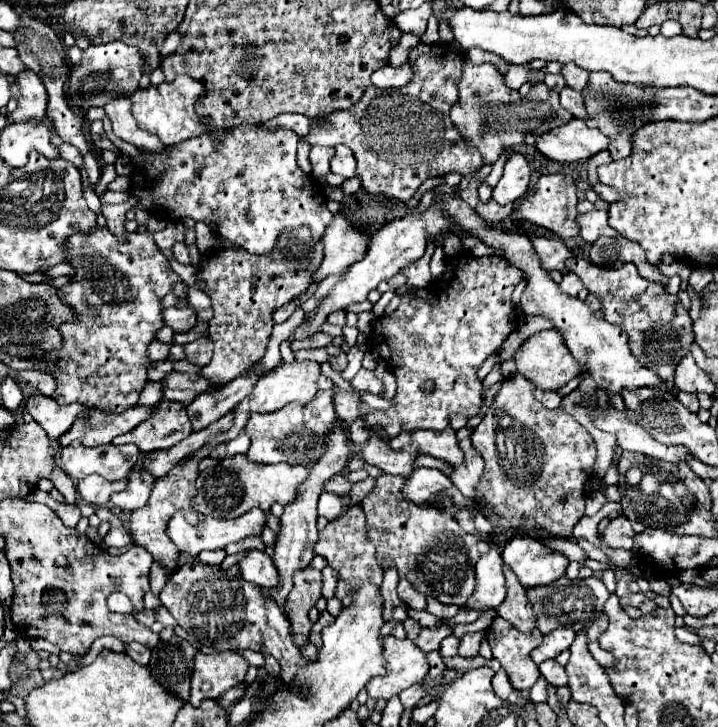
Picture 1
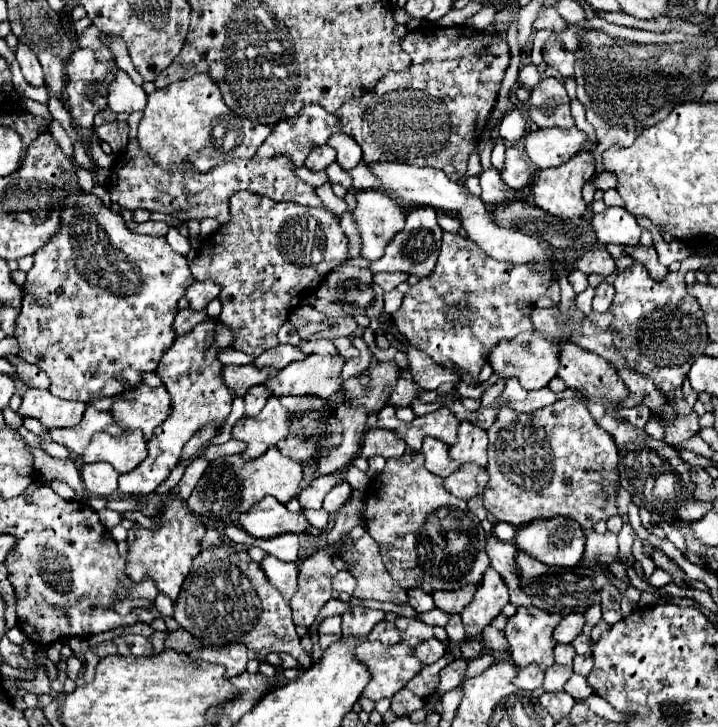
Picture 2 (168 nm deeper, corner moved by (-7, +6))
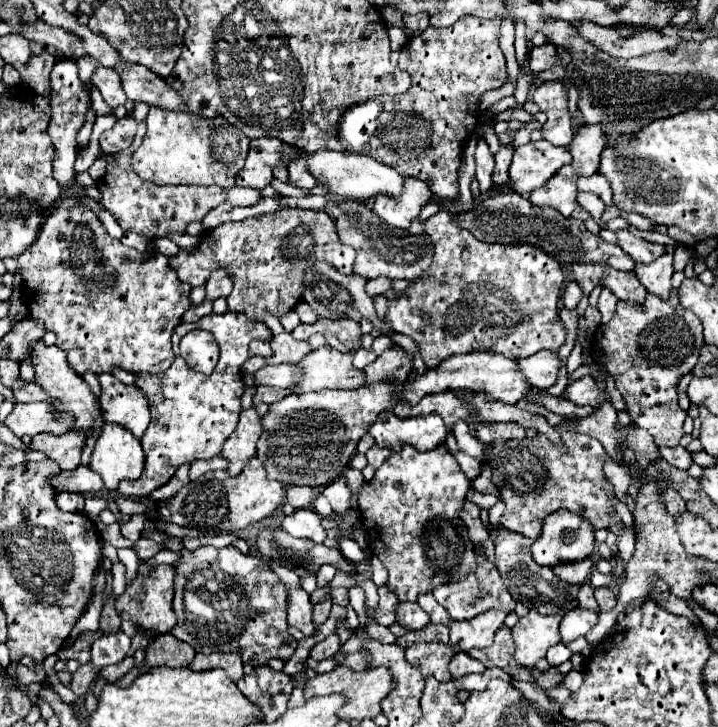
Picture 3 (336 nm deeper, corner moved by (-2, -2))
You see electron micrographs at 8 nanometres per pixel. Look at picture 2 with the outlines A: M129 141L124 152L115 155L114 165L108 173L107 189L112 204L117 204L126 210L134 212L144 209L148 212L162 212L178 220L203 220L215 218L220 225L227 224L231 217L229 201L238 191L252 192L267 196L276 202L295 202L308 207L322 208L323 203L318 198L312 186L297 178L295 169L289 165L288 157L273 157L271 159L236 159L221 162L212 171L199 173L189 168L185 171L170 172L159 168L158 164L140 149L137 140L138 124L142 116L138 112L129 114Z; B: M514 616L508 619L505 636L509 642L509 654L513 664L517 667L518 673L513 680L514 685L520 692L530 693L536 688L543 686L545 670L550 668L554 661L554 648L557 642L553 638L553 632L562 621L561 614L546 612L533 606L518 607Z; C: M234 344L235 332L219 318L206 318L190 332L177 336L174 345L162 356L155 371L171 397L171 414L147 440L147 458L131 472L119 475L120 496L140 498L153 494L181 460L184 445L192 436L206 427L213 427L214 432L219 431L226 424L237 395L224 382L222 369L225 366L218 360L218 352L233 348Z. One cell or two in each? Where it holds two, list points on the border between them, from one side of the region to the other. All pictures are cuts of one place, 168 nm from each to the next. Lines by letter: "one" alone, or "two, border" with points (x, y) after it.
A: one
B: two, border (519, 668), (532, 662), (536, 663), (544, 671)
C: one

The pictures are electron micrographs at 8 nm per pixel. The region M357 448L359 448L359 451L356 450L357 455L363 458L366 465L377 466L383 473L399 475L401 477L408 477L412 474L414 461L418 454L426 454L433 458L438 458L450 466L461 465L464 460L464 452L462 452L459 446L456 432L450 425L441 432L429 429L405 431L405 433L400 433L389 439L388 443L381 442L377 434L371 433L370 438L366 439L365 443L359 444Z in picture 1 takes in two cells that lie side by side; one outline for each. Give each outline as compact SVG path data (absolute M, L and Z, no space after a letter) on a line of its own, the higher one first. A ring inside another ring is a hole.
M450 425L441 432L429 429L405 431L389 439L388 444L393 450L415 447L419 454L438 458L450 466L461 465L464 460L464 452Z
M371 433L365 443L357 446L357 455L366 462L366 465L377 466L383 473L408 477L414 469L414 461L418 456L418 449L407 447L402 450L393 450L387 442L381 442L377 434Z

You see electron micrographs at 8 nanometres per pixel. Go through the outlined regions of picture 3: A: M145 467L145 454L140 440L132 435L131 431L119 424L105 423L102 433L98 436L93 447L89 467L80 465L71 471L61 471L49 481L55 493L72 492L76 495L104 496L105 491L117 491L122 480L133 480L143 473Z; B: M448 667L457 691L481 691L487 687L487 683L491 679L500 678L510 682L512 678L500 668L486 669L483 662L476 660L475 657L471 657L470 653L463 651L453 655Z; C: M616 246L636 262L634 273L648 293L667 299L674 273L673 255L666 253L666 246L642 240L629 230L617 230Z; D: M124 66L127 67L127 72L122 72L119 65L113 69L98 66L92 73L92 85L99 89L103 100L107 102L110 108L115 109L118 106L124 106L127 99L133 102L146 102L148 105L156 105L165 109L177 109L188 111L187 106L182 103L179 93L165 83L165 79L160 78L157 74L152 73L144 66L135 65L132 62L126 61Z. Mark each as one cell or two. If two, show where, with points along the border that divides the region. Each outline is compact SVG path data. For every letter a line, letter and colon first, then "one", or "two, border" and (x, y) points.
A: two, border (89, 467), (100, 476), (106, 490)
B: two, border (486, 669), (481, 673), (471, 672), (452, 678)
C: two, border (665, 253), (648, 263), (636, 263)
D: two, border (111, 69), (118, 76), (121, 87), (128, 98)

